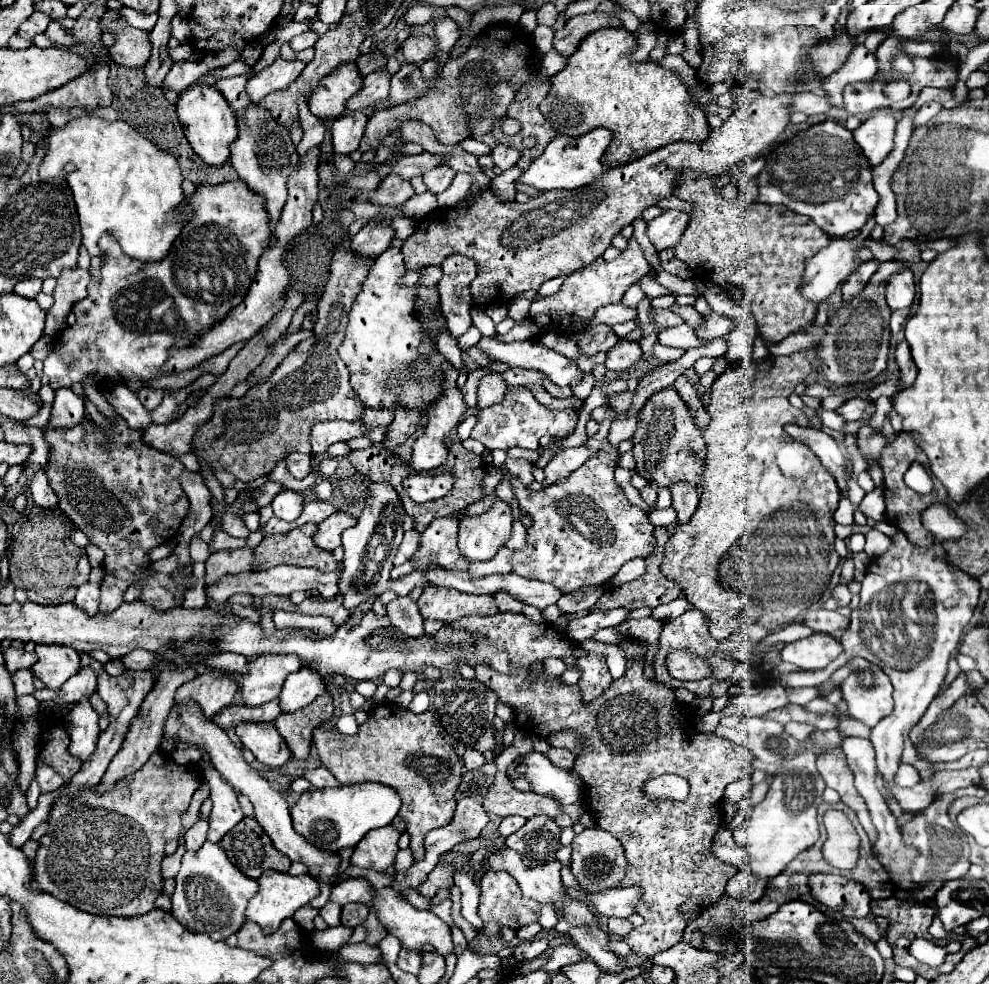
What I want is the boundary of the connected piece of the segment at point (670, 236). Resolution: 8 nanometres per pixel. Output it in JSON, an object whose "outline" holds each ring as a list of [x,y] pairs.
{"outline":[[[667,210],[665,214],[647,222],[647,236],[657,252],[671,248],[679,242],[683,230],[687,228],[687,218],[689,214],[683,214],[679,210]]]}

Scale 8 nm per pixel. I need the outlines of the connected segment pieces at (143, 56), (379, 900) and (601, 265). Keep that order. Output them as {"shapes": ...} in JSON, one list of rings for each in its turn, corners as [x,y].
{"shapes":[[[[107,10],[101,20],[101,32],[109,32],[115,42],[109,48],[109,56],[113,62],[121,64],[121,66],[129,66],[129,68],[141,68],[149,62],[151,56],[151,42],[149,42],[149,34],[145,30],[133,28],[129,24],[121,24],[115,26],[115,22],[121,18],[119,10]]],[[[385,886],[381,890],[373,890],[373,898],[371,898],[371,906],[375,908],[377,920],[383,924],[383,928],[397,936],[401,940],[401,944],[407,950],[417,950],[419,954],[425,952],[425,944],[433,946],[433,952],[437,954],[449,954],[453,952],[453,942],[451,942],[451,928],[437,918],[433,912],[427,910],[417,910],[415,906],[411,906],[401,894],[397,894],[391,886]]],[[[635,238],[629,240],[629,248],[615,260],[603,260],[597,258],[589,266],[583,266],[581,270],[575,270],[573,274],[565,276],[561,288],[557,294],[535,300],[529,310],[529,318],[541,326],[541,332],[561,332],[561,334],[573,334],[583,322],[591,320],[595,316],[595,310],[611,304],[621,302],[623,294],[629,290],[629,286],[639,284],[643,276],[651,272],[649,262],[643,256],[643,250],[635,242]]]]}

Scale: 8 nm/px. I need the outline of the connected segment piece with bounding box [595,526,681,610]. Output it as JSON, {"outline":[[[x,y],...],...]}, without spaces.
{"outline":[[[657,526],[653,536],[655,536],[655,550],[647,556],[647,572],[633,582],[625,582],[623,586],[605,592],[595,604],[599,610],[611,610],[611,608],[635,610],[641,606],[655,608],[679,598],[681,594],[679,586],[675,586],[675,582],[669,582],[659,570],[669,534],[665,528]]]}

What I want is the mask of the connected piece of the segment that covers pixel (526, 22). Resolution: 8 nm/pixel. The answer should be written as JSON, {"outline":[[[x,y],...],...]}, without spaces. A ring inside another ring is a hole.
{"outline":[[[525,10],[523,16],[519,18],[519,24],[523,26],[523,30],[533,32],[537,28],[537,18],[535,18],[535,10]]]}

